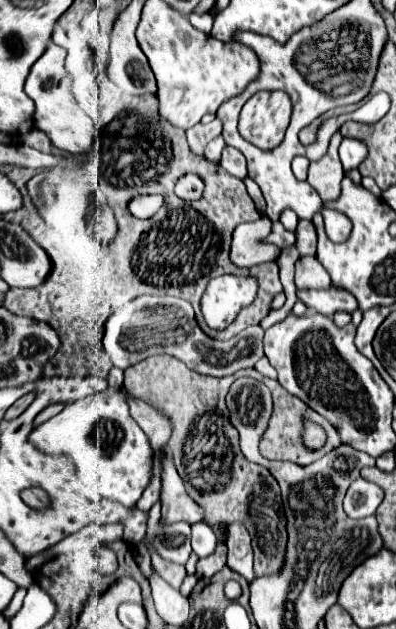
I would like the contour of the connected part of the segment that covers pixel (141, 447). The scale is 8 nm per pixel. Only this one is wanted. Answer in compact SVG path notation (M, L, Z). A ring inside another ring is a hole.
M107 387L101 393L67 403L59 415L35 427L29 439L45 455L65 455L73 463L75 475L89 485L91 491L123 507L135 507L151 479L153 453L147 435L129 415L121 389ZM89 443L95 445L95 451L89 451ZM85 459L89 459L89 465Z

